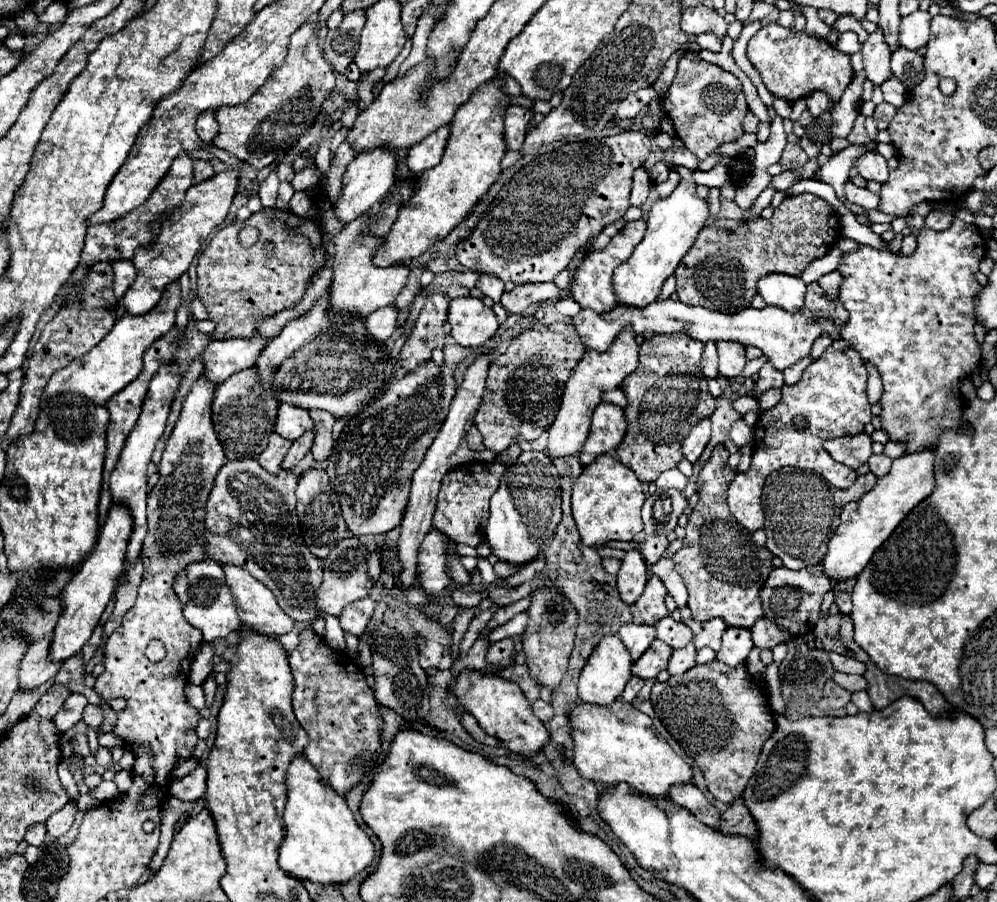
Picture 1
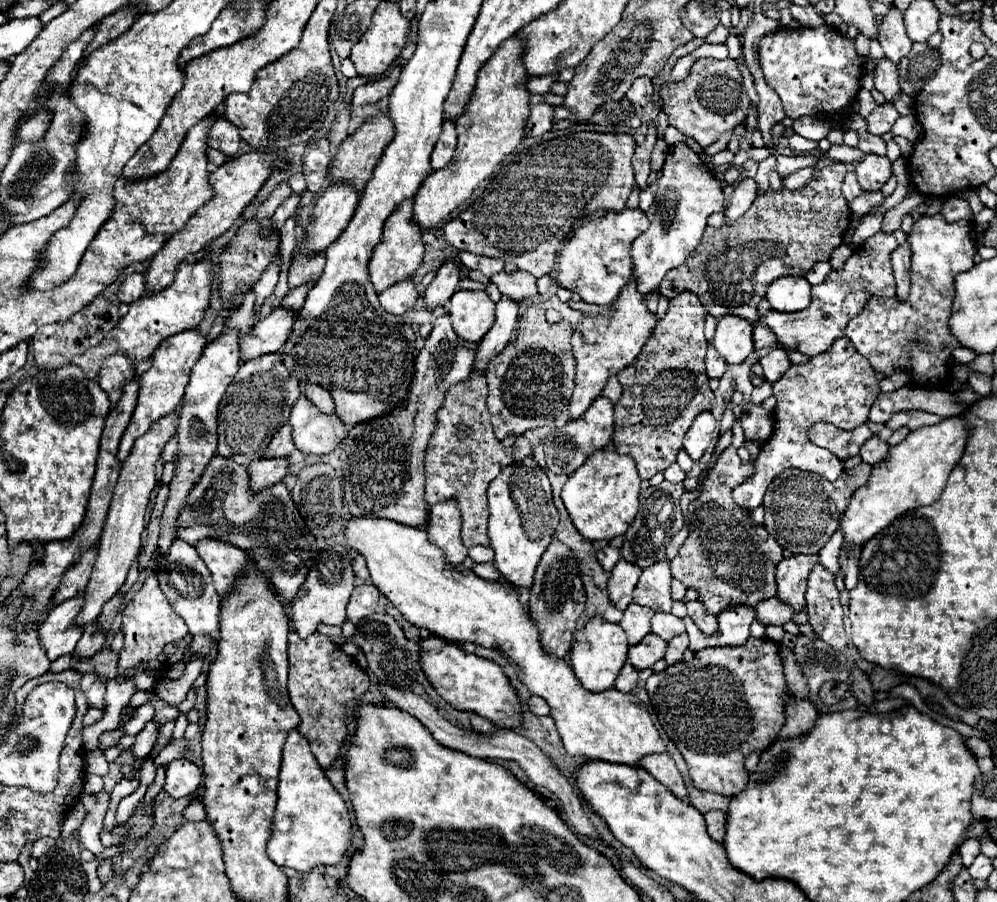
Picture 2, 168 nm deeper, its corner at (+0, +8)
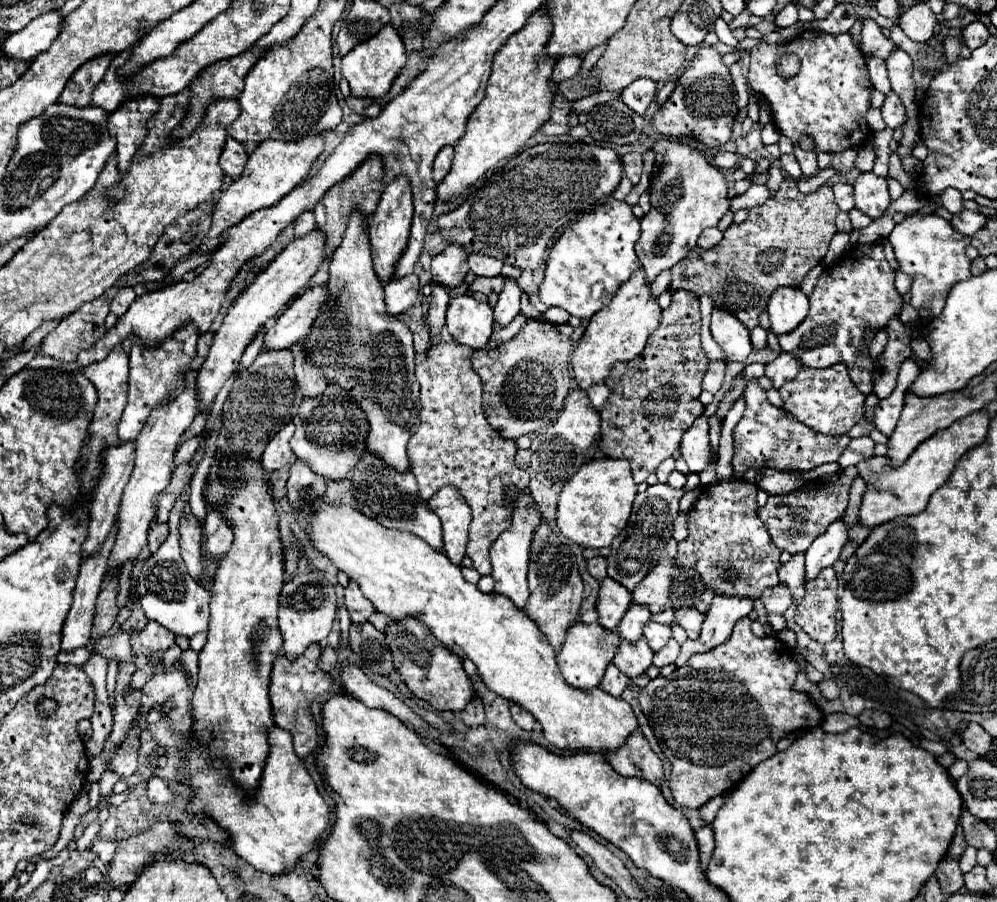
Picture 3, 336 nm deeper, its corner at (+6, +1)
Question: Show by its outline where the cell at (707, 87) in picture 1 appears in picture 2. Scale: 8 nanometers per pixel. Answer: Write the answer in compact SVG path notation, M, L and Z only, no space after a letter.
M698 58L684 80L666 82L660 88L660 104L664 106L670 124L684 136L694 138L702 148L714 144L724 132L734 130L734 126L744 122L750 112L750 98L732 58Z

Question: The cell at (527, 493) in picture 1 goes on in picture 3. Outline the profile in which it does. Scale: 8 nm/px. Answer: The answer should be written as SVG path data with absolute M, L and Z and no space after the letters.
M518 495L514 499L514 515L512 515L512 527L504 531L490 549L490 563L492 563L492 577L496 581L494 593L506 595L518 609L524 609L528 601L528 559L530 559L530 541L534 535L534 529L538 527L540 511L532 499L532 495Z

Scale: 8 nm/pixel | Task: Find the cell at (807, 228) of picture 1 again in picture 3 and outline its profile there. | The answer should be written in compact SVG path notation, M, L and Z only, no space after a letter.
M784 179L776 197L768 199L764 205L750 209L744 223L740 223L740 225L732 223L732 227L724 233L724 239L716 247L712 247L708 251L696 247L694 251L690 251L690 255L686 255L686 259L676 263L672 267L672 287L688 289L696 295L708 293L714 299L716 307L730 311L748 329L754 329L758 325L758 315L766 309L766 305L770 301L770 295L778 287L798 287L802 283L804 275L824 259L830 239L838 231L836 223L834 223L838 211L840 209L834 203L832 187L822 185L814 193L804 195L798 191L796 181Z

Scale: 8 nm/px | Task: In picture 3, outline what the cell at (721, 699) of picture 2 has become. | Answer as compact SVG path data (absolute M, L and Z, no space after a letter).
M740 619L736 625L734 625L734 631L732 631L732 637L710 649L708 653L702 653L702 655L694 655L690 657L690 663L676 669L670 677L656 677L652 679L642 691L640 691L640 707L642 707L642 713L646 715L658 743L660 743L660 749L664 751L666 759L672 763L672 773L670 773L670 779L668 779L668 785L672 789L672 795L674 795L674 801L680 805L680 807L686 807L686 809L698 809L702 807L706 801L710 801L712 797L716 795L724 795L724 791L732 791L740 785L740 781L764 759L768 757L774 757L778 753L776 749L776 743L780 739L784 739L788 733L794 733L794 731L800 731L800 729L814 729L814 727L820 727L822 721L824 721L824 713L814 705L814 701L806 695L806 693L798 693L792 689L792 683L796 681L796 673L798 673L798 663L794 661L794 651L782 643L778 637L756 637L750 629L750 619Z

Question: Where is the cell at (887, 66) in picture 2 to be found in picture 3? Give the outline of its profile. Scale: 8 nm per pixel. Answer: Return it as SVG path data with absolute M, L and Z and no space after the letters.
M894 93L886 95L886 101L882 105L882 115L890 129L898 129L906 123L906 109L904 109L902 101L898 99L898 95L894 95Z

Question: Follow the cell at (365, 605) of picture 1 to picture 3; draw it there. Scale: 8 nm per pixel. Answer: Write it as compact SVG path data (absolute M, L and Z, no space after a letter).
M350 581L348 583L344 599L346 599L348 613L352 617L352 623L366 623L368 617L374 613L374 605L362 595L360 585L356 581Z

